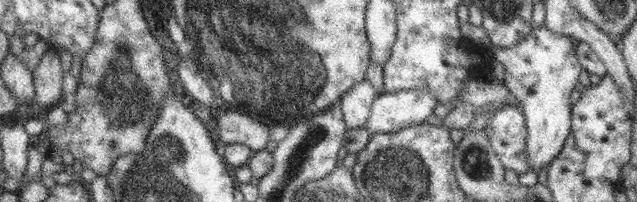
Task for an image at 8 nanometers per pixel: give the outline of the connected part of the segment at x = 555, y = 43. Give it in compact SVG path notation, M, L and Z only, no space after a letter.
M543 24L532 27L518 44L489 51L490 59L504 67L503 85L515 97L525 116L527 163L529 170L535 173L560 152L570 134L571 104L568 100L581 71L574 54L575 45L576 41L568 35L553 33Z

